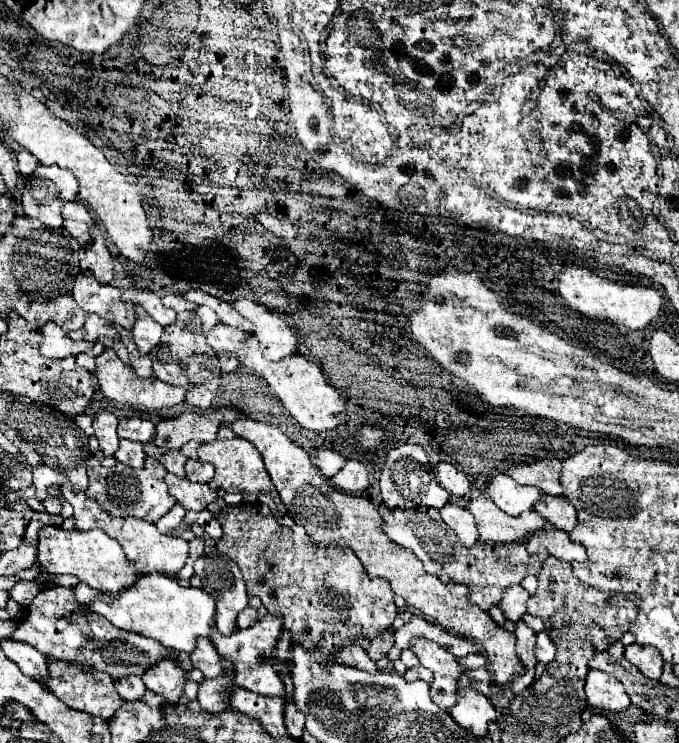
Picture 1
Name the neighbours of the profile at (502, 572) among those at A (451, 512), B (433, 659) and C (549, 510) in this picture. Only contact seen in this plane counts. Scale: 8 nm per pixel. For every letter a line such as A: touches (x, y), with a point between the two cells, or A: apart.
A: touches (473, 544)
B: apart
C: apart

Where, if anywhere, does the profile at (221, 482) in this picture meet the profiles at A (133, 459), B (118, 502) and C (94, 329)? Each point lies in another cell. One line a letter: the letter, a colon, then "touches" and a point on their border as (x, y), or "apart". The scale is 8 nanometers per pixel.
A: apart
B: apart
C: apart

